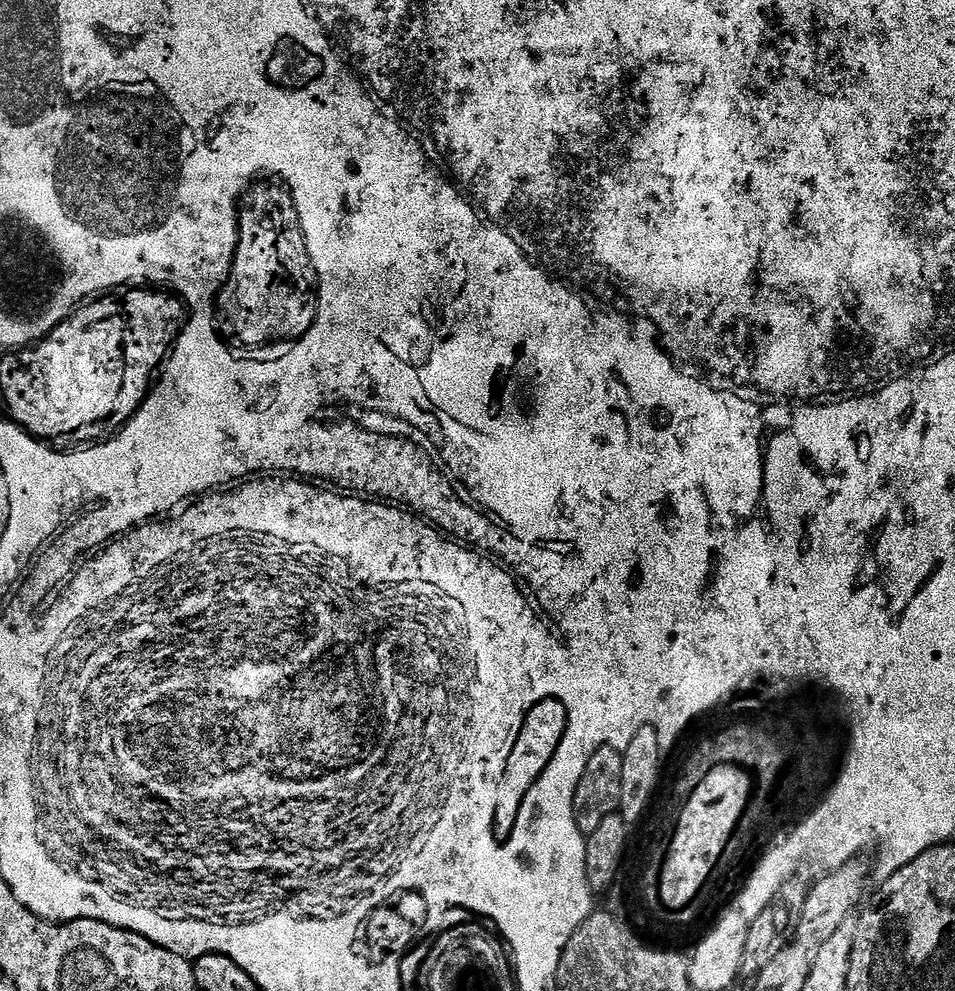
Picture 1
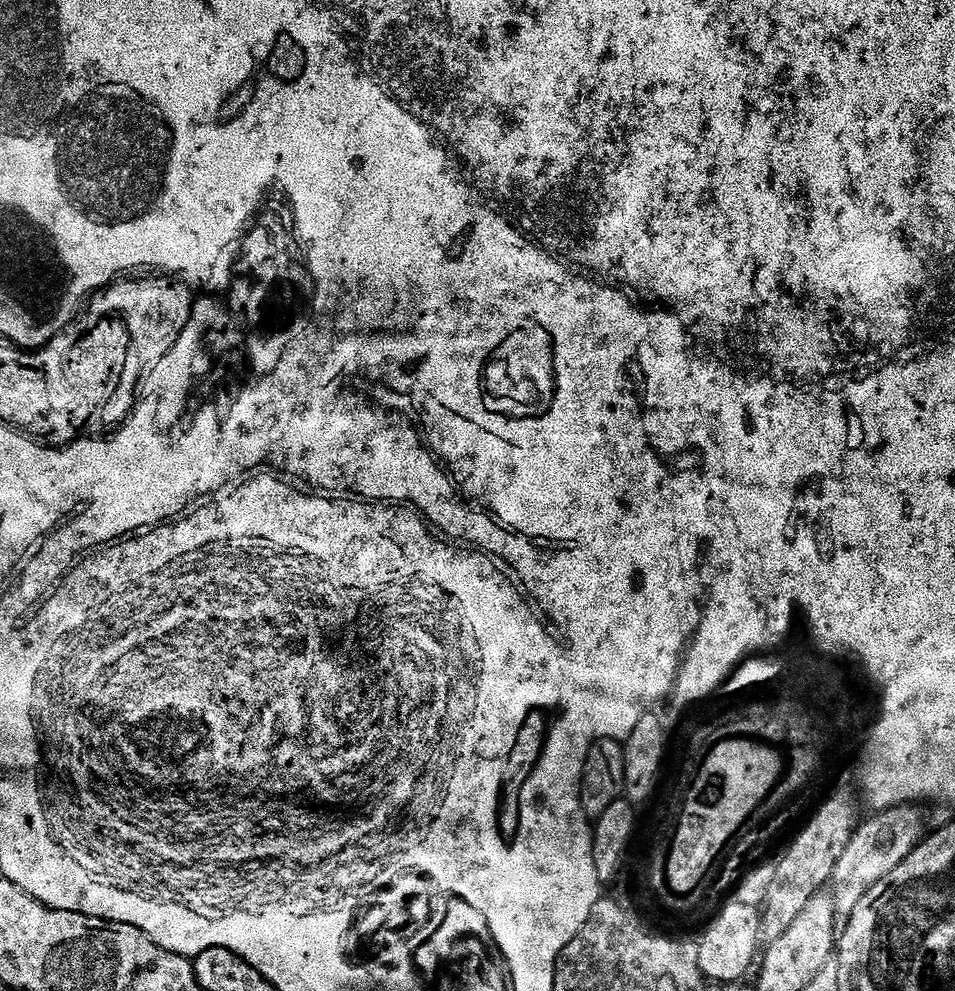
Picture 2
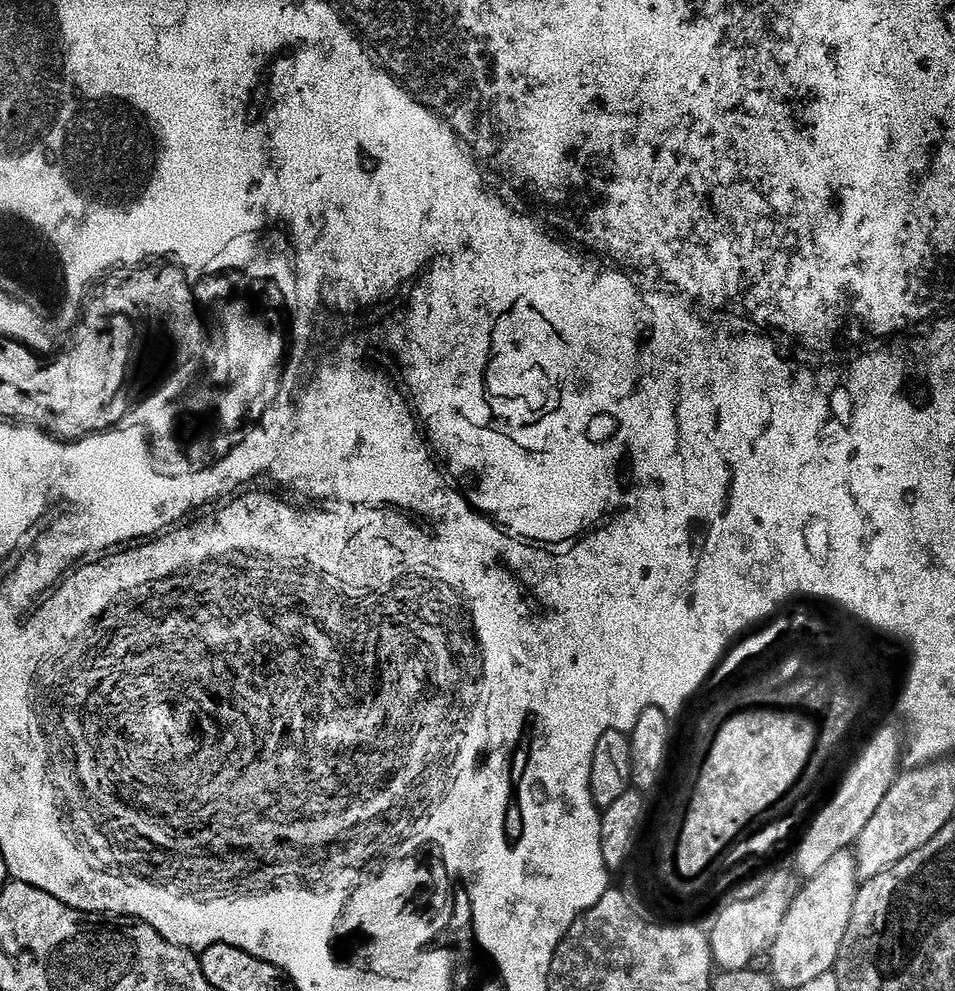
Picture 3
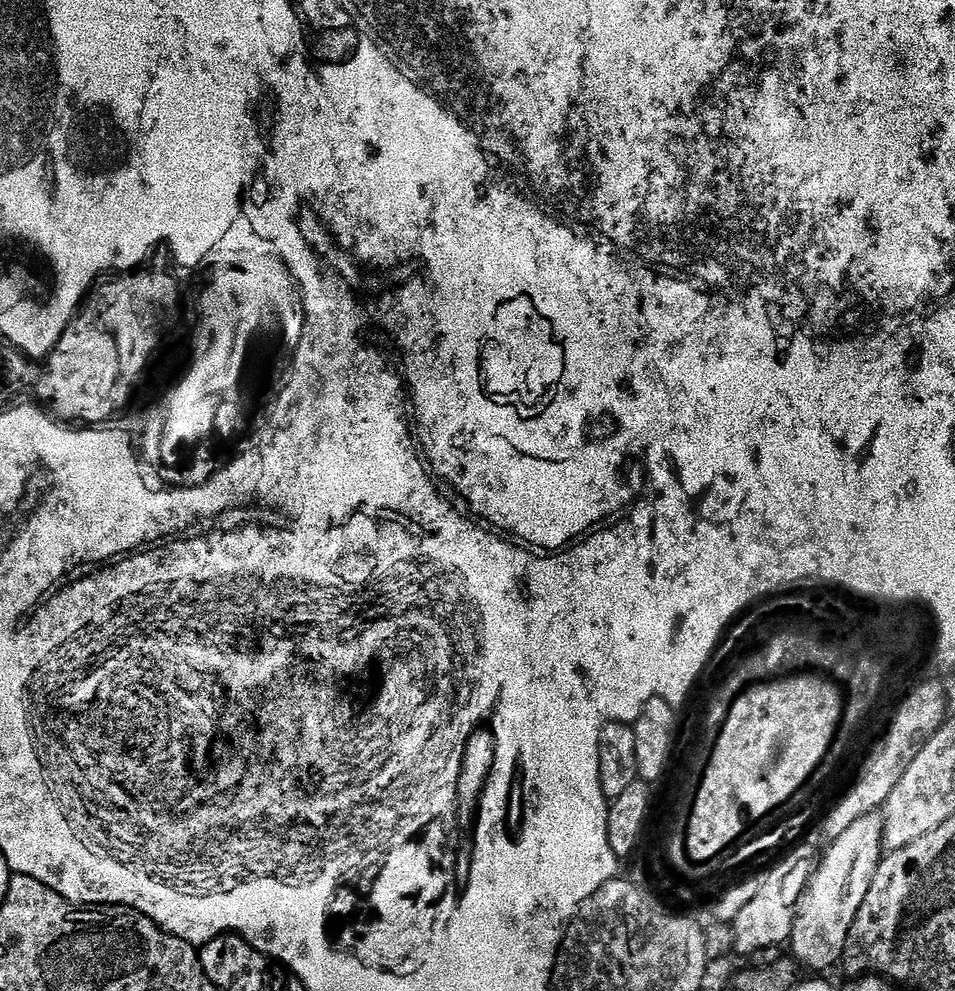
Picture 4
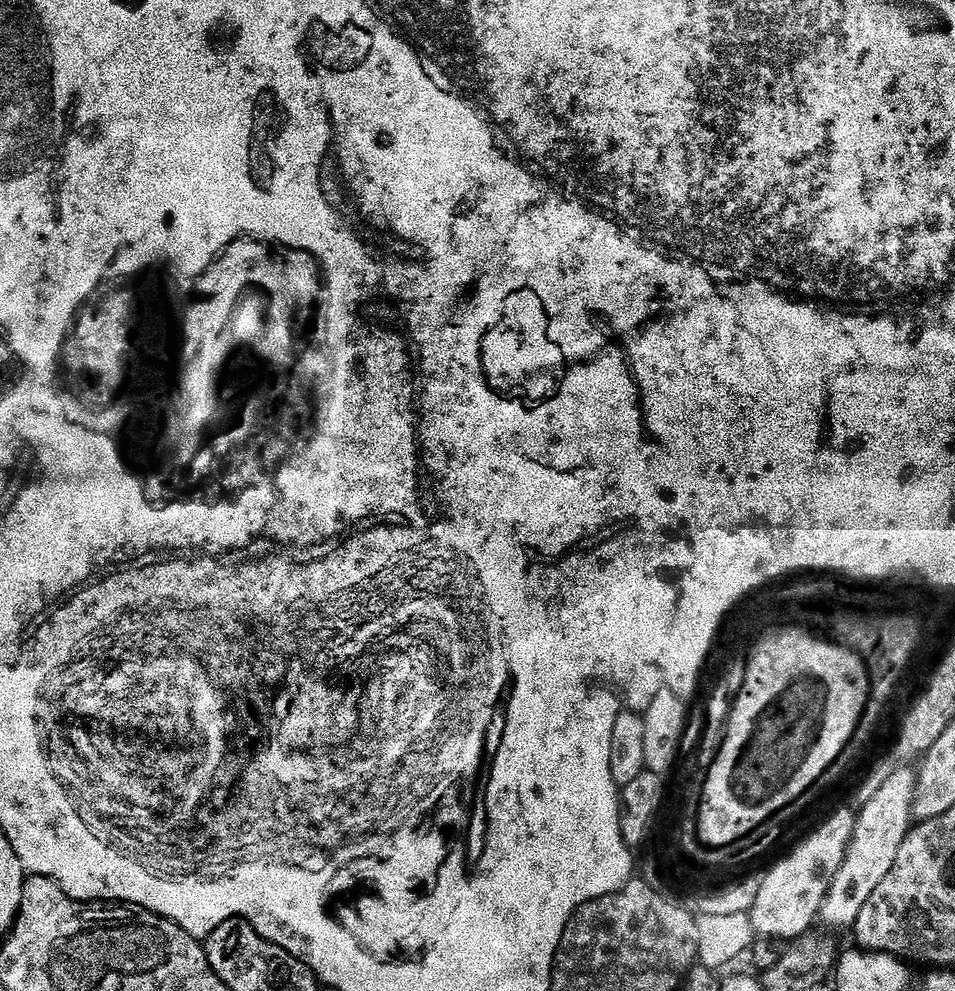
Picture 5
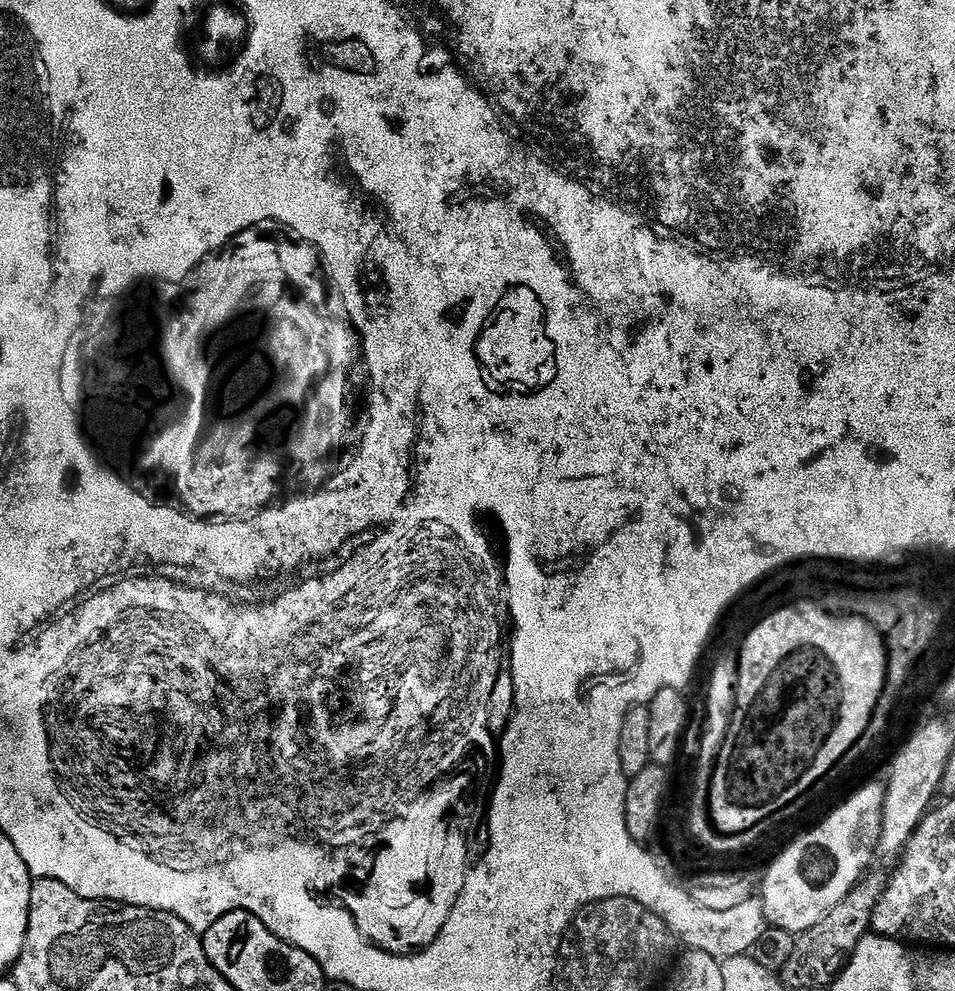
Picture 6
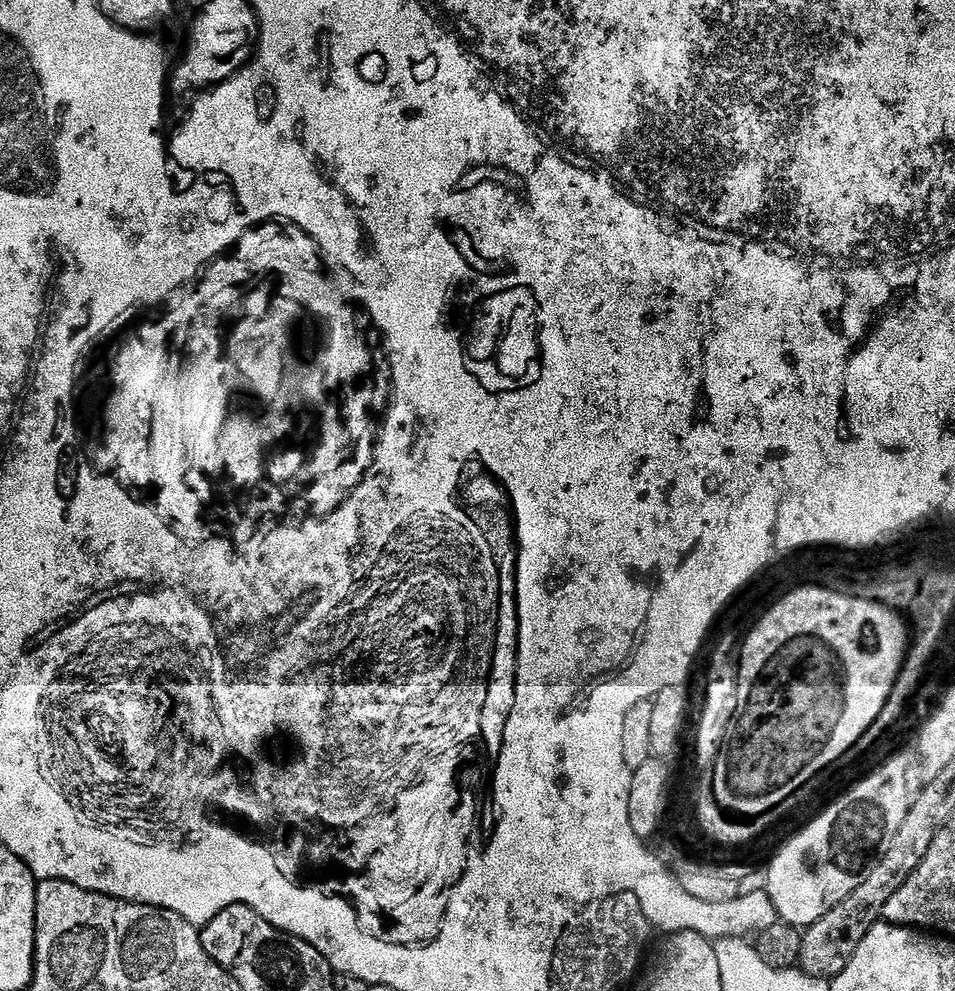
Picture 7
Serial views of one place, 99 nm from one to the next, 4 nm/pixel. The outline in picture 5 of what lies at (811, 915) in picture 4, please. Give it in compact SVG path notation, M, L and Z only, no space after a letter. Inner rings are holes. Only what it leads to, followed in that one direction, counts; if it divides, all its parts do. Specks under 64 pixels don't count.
M904 764L898 767L900 768L888 772L881 789L861 809L843 864L823 900L819 917L821 922L832 928L851 929L855 925L862 906L866 904L875 887L889 874L902 842L911 831L917 771Z

